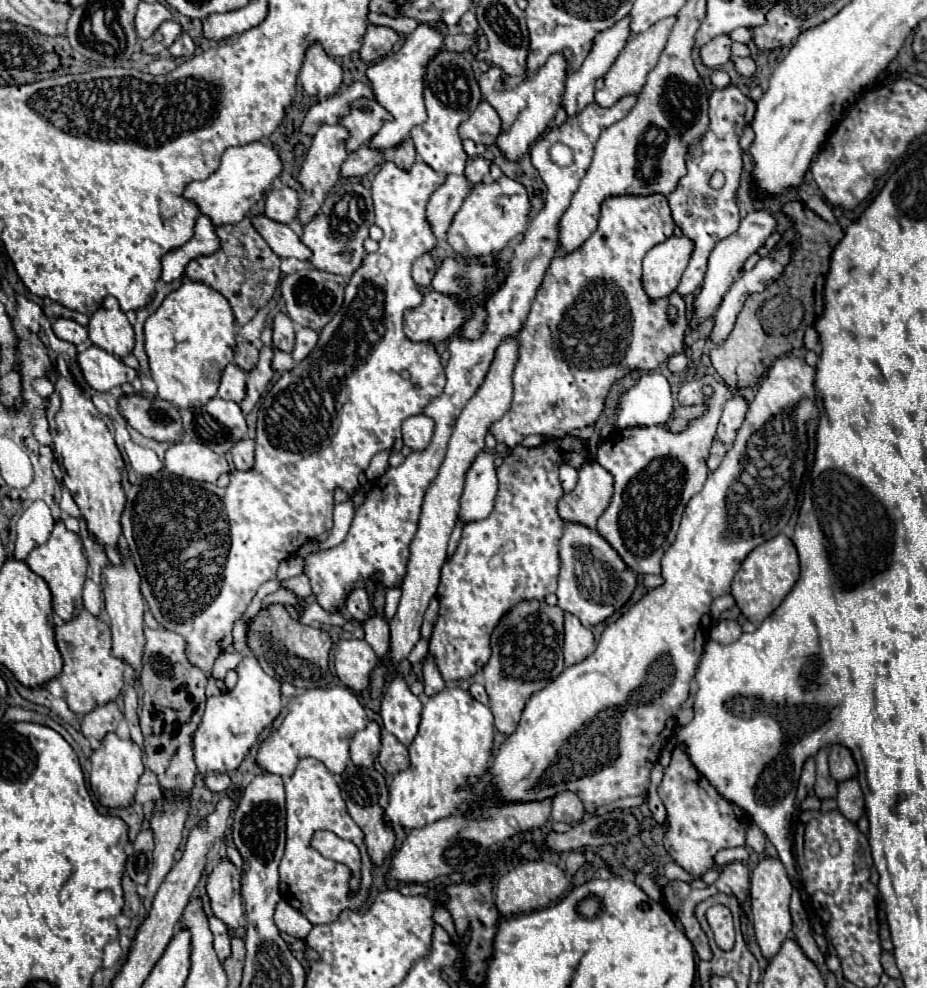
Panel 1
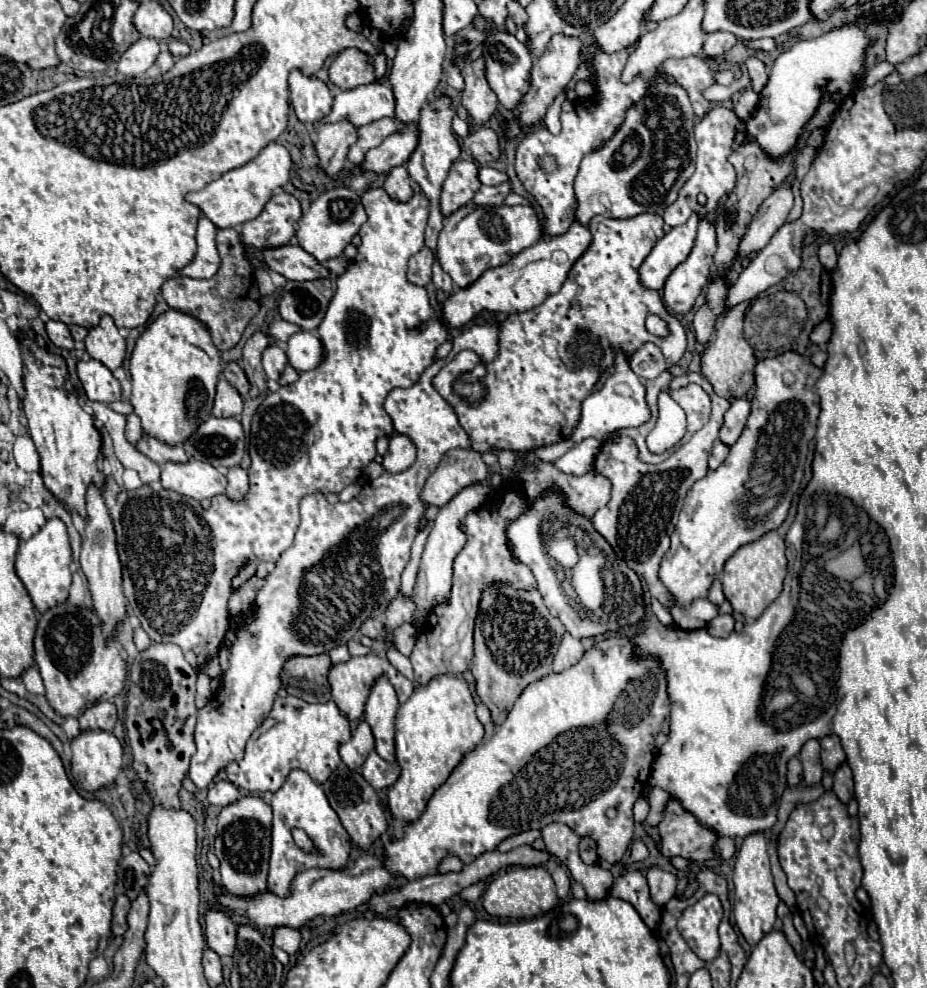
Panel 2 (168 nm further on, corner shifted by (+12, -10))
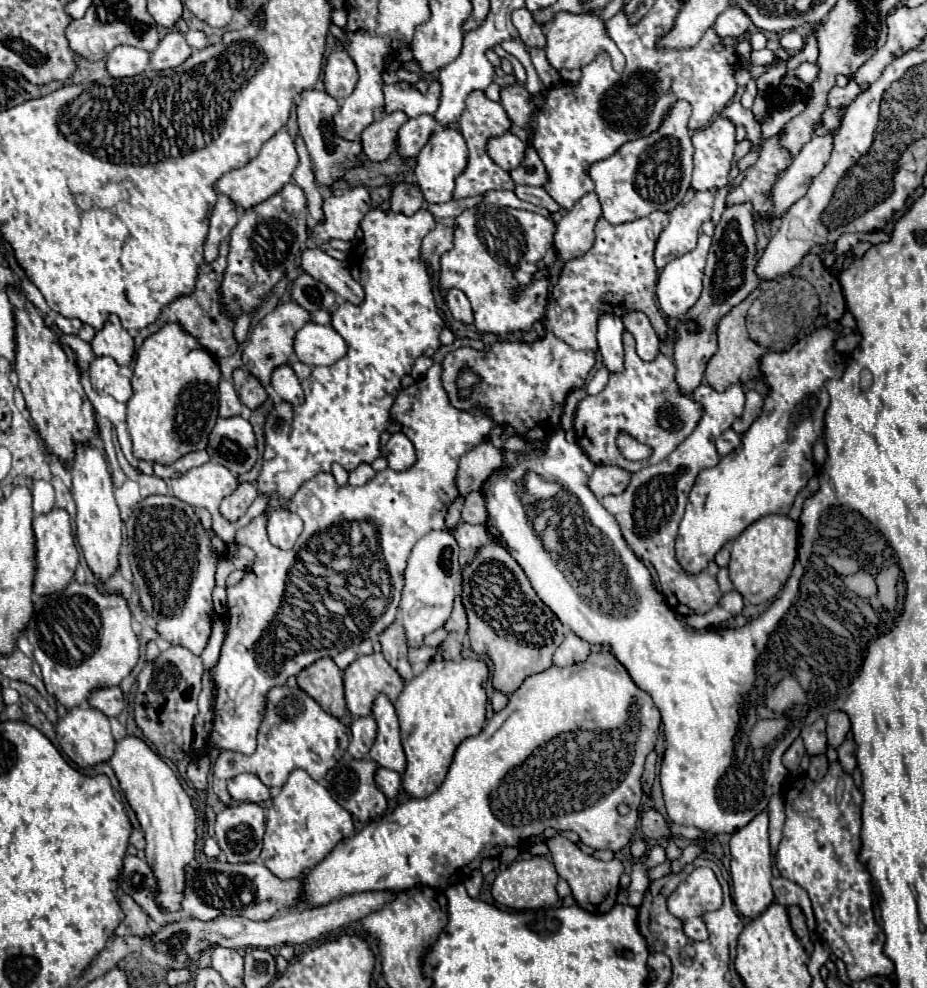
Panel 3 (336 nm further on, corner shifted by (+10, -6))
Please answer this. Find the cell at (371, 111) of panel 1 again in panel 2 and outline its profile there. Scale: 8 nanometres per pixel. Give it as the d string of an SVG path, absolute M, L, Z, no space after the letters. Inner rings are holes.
M378 119L374 123L368 123L364 127L358 127L358 141L350 147L348 159L354 165L360 165L366 159L366 153L382 143L384 137L398 131L398 123L394 119Z

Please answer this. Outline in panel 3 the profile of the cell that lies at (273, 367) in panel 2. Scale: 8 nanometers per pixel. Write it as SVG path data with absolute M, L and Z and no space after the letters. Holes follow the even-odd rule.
M290 365L276 367L276 371L272 371L272 387L274 387L274 391L278 393L280 399L284 399L292 405L300 405L304 401L302 387L300 387Z

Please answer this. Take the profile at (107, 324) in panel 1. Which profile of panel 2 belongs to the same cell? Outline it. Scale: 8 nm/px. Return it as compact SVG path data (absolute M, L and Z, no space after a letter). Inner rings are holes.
M104 315L98 323L98 327L88 331L86 337L86 351L92 359L102 361L110 371L122 367L122 361L126 357L126 341L118 333L118 327L114 325L112 317Z

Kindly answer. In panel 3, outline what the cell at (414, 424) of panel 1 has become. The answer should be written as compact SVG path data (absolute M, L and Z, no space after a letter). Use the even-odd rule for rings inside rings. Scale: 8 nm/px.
M392 433L386 449L388 449L388 457L386 457L388 467L394 471L406 471L416 461L414 445L404 433Z

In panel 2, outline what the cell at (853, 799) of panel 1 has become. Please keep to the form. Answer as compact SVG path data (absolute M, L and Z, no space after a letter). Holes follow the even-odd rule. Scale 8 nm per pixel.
M842 763L834 773L834 793L842 799L842 803L848 803L854 797L854 781L848 763Z

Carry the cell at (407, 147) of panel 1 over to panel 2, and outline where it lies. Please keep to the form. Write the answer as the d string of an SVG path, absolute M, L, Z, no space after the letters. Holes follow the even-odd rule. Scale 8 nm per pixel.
M394 167L390 171L390 175L386 177L384 181L384 191L394 199L394 201L400 201L400 203L406 203L412 199L414 191L412 191L412 185L410 185L410 175L406 171L406 167Z

